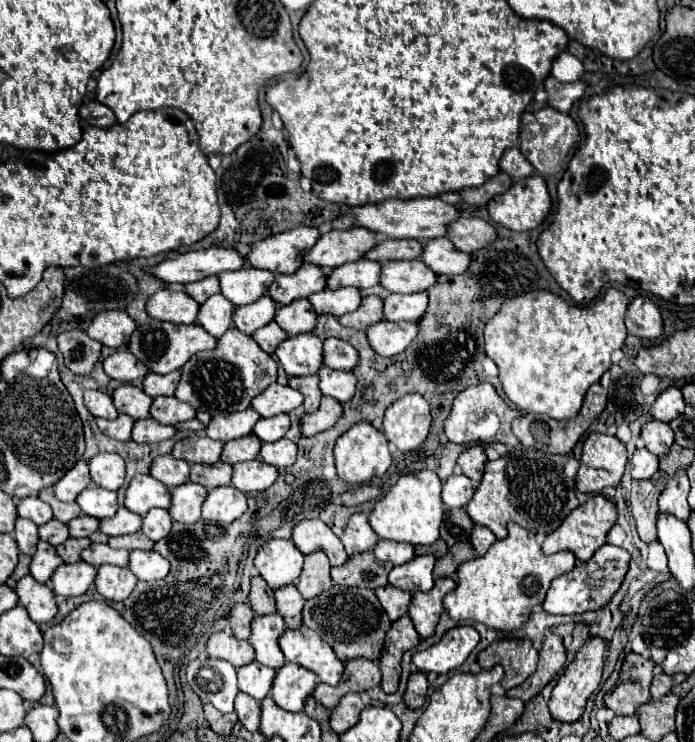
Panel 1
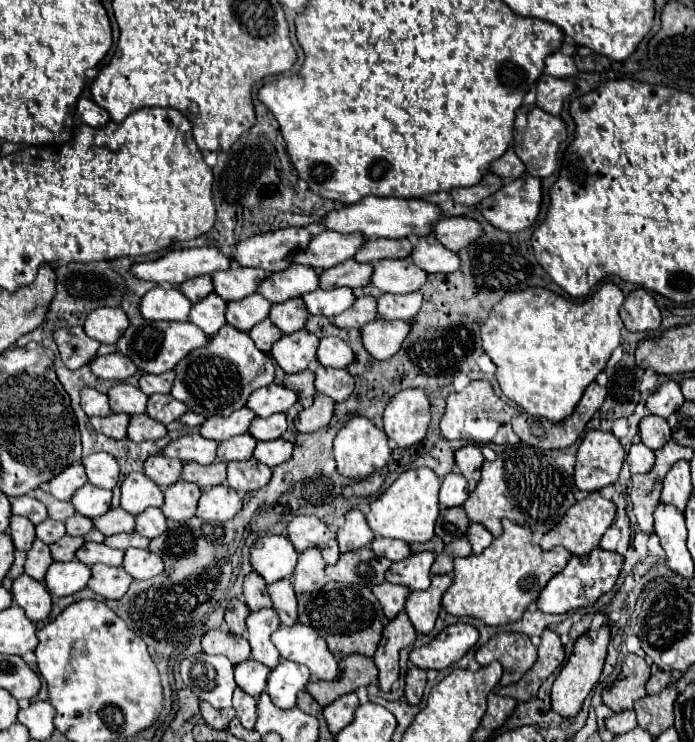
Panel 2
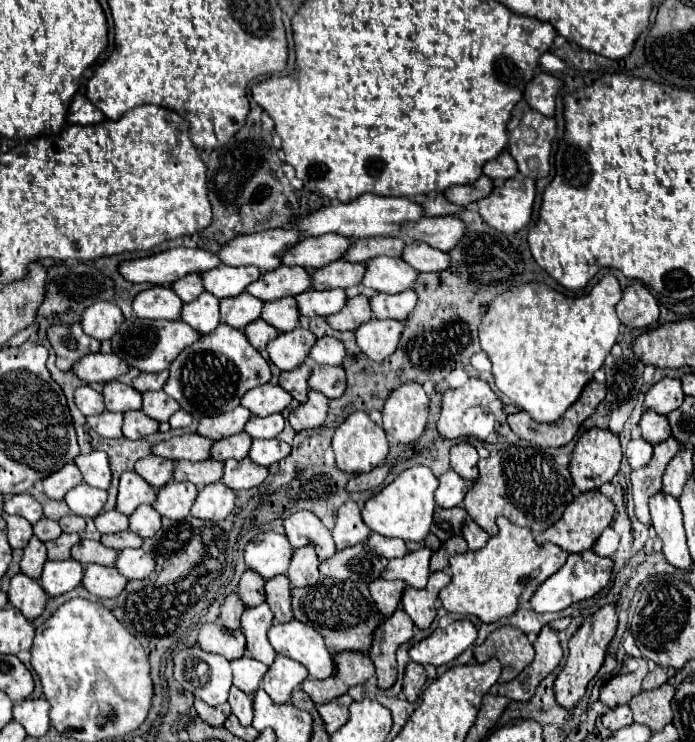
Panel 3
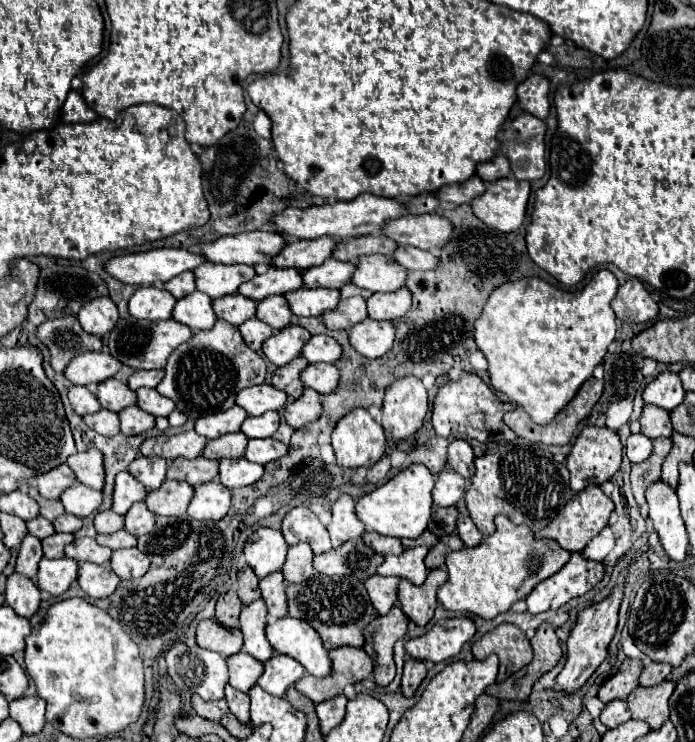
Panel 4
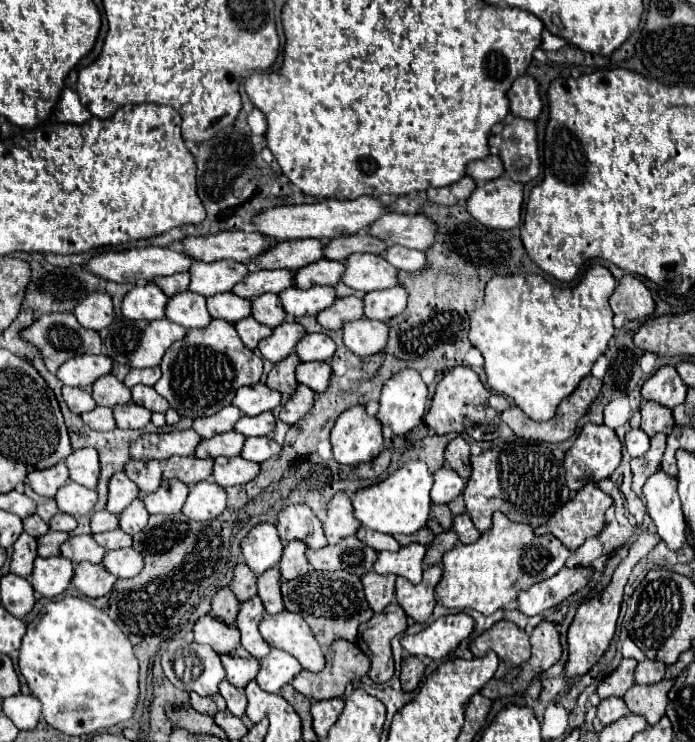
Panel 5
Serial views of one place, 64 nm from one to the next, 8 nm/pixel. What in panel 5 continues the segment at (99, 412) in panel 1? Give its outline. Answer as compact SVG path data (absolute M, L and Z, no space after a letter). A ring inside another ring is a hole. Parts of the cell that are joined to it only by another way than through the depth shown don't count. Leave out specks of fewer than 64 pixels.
M64 386L62 394L64 394L64 400L66 400L68 408L74 414L84 414L84 412L90 412L92 408L96 408L96 402L92 400L92 396L86 390L82 390L82 388Z

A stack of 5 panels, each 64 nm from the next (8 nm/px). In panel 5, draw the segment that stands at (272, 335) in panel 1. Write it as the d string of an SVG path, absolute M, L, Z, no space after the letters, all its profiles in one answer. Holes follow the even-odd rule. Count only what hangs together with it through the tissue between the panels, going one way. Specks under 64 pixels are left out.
M248 316L248 318L240 320L240 322L236 322L234 328L236 328L236 332L240 334L242 342L244 342L250 350L256 350L258 342L264 340L264 338L268 338L268 336L272 334L272 328L260 324L260 322L254 320L252 316Z

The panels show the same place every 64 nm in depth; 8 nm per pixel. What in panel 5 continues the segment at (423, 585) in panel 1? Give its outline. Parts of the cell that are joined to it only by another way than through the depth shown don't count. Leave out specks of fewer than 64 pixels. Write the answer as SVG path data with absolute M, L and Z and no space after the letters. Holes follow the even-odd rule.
M410 544L406 548L400 548L398 552L380 552L374 564L374 570L378 574L404 576L412 584L416 584L422 580L424 554L426 554L426 548L422 544Z

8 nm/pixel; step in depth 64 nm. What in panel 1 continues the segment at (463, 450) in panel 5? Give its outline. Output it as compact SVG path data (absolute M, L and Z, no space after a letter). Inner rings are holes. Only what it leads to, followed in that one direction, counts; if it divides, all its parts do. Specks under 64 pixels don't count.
M470 446L458 458L458 466L460 466L462 474L468 476L472 482L480 482L482 480L486 462L488 462L488 458L486 458L486 452L484 452L482 446Z

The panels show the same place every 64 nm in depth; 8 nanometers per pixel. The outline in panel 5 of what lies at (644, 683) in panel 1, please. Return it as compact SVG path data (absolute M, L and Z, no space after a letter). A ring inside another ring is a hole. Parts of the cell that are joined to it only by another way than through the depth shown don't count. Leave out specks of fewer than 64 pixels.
M624 658L620 662L620 666L600 682L598 686L598 696L602 700L610 698L610 696L618 696L622 698L624 692L628 692L628 688L632 688L636 682L634 682L634 670L636 670L636 660L630 660L630 658Z

